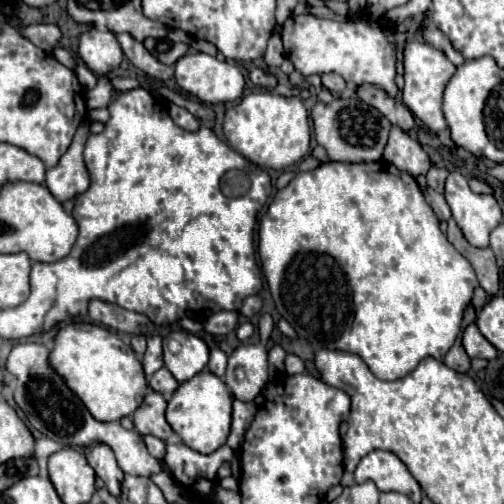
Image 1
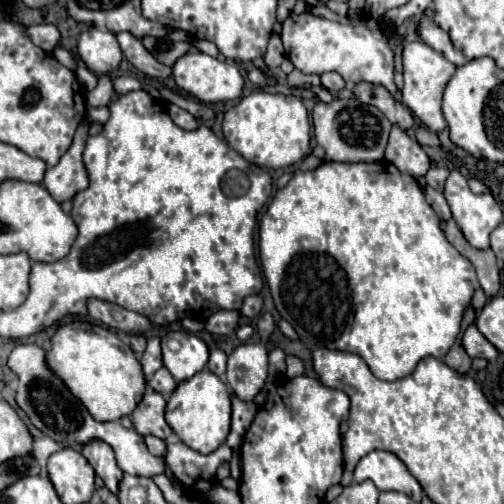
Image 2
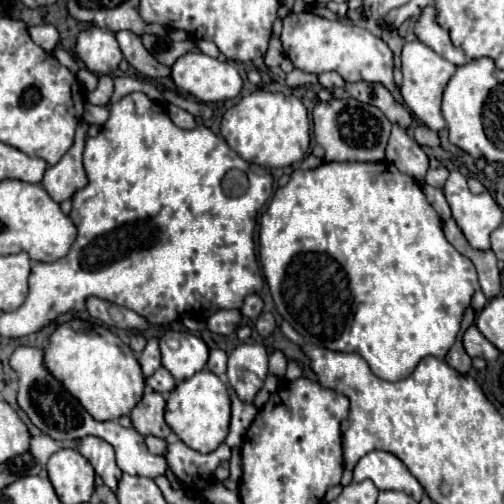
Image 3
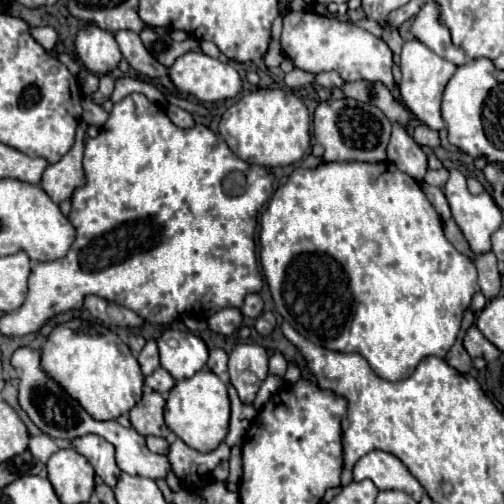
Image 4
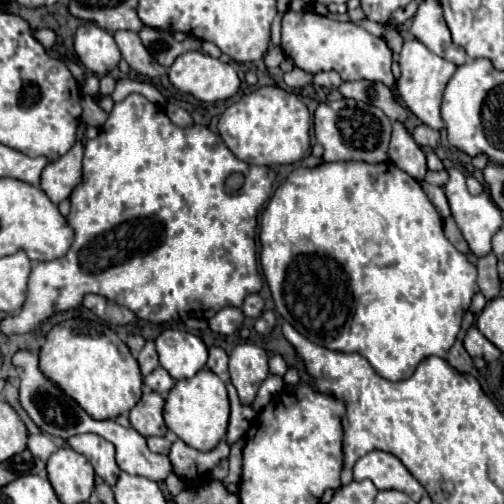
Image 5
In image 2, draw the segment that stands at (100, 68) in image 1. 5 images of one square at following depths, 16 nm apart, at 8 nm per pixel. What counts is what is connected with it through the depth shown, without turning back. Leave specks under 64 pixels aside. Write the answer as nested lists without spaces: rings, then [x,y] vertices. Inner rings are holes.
[[[92,26],[78,36],[78,56],[84,60],[90,72],[102,76],[118,68],[122,60],[122,50],[112,32]]]

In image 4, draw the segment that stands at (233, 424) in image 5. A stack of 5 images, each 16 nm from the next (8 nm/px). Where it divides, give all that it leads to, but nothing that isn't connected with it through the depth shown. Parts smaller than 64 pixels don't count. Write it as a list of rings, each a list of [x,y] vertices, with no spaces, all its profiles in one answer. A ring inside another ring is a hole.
[[[230,384],[230,388],[228,388],[228,396],[230,396],[230,404],[232,404],[232,414],[230,414],[230,428],[228,428],[226,444],[234,446],[234,444],[238,444],[244,438],[246,430],[250,428],[250,424],[256,418],[258,412],[254,410],[254,406],[240,402],[240,398],[238,398],[238,394],[236,394],[232,384]]]

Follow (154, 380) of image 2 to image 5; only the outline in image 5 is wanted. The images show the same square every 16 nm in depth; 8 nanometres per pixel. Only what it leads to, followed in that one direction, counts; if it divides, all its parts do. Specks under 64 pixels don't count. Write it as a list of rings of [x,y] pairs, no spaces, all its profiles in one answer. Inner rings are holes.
[[[158,366],[154,372],[150,372],[150,374],[144,378],[144,384],[146,384],[148,388],[152,388],[154,392],[158,392],[160,396],[166,398],[166,394],[168,394],[170,388],[174,386],[174,380],[172,380],[172,376],[170,376],[164,368]]]

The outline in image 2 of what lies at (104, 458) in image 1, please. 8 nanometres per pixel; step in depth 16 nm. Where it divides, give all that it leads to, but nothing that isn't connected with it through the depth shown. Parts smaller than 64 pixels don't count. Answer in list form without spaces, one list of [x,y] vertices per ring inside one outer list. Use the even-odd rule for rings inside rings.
[[[94,438],[94,440],[82,442],[80,452],[92,464],[92,468],[104,480],[104,484],[110,488],[110,492],[116,494],[118,492],[118,482],[122,480],[122,470],[116,464],[112,446]]]

